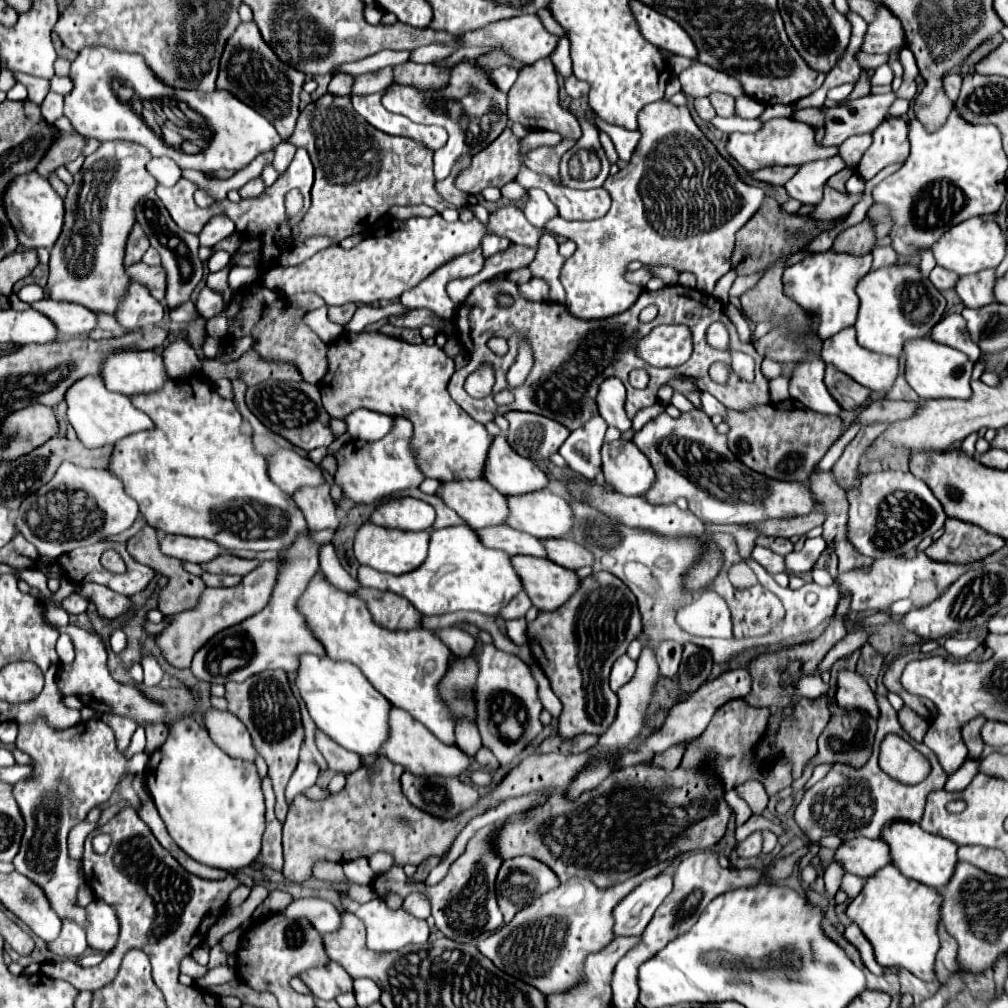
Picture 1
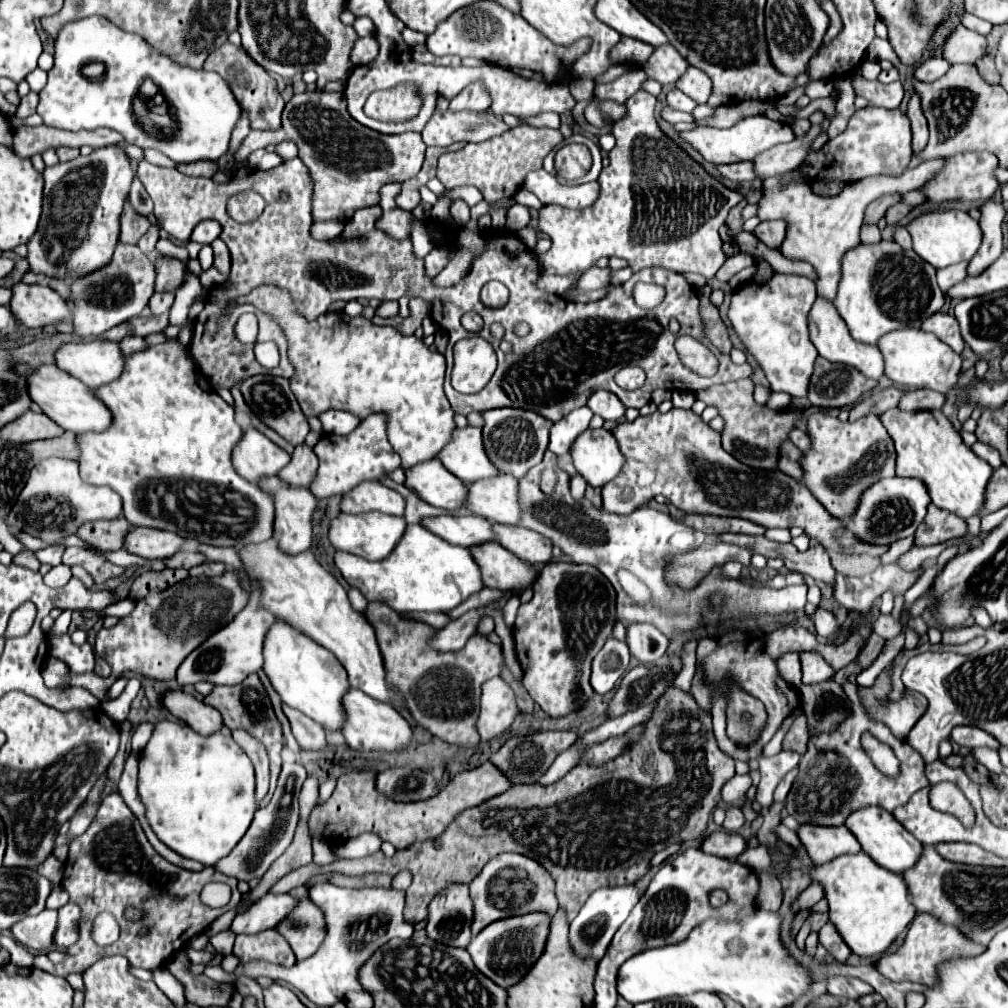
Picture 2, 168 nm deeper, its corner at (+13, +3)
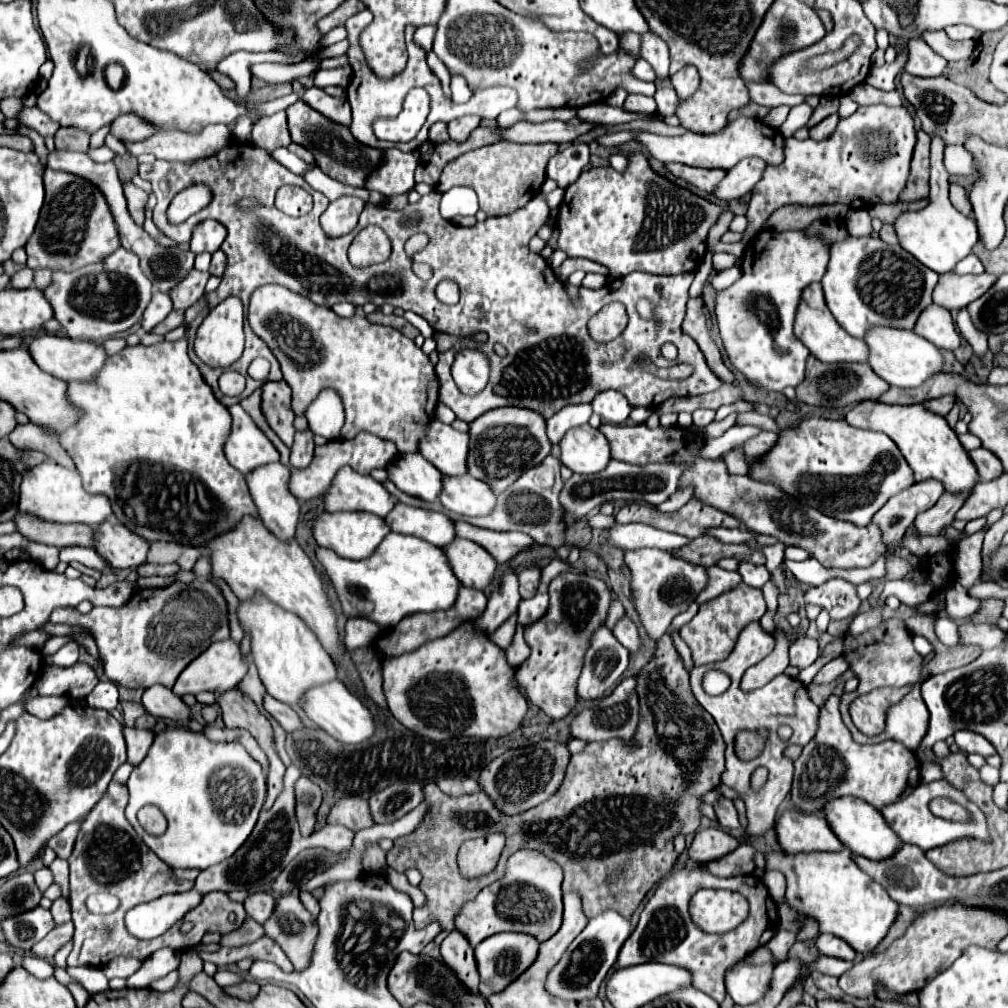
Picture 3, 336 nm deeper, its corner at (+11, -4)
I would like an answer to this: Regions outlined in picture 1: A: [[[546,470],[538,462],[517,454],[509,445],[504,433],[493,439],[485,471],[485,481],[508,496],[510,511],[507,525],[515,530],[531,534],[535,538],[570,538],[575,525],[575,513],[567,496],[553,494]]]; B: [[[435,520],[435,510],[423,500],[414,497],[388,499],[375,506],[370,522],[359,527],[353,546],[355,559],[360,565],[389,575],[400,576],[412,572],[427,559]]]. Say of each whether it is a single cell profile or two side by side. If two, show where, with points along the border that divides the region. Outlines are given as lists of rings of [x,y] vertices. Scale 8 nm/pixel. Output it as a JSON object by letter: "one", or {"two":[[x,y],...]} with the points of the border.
{"A":{"two":[[550,486],[537,491],[521,495],[510,495],[508,497]]},"B":{"two":[[370,522],[405,531],[424,530],[429,533]]}}

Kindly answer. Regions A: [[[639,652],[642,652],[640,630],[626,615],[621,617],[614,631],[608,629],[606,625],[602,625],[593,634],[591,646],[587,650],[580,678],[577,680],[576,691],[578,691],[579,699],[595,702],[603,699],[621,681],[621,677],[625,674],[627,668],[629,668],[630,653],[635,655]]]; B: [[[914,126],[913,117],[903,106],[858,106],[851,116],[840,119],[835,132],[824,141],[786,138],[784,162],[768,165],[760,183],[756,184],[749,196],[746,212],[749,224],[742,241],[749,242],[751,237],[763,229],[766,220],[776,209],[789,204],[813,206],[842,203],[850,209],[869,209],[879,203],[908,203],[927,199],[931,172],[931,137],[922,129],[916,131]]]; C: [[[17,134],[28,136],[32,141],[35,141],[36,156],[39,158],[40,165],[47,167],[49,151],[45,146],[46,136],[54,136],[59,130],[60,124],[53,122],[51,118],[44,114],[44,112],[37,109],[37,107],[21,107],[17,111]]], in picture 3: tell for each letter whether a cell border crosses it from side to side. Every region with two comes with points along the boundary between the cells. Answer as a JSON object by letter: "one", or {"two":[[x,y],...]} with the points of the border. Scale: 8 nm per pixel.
{"A":{"two":[[613,631],[613,635],[629,653]]},"B":{"two":[[917,131],[908,175],[904,187],[897,195],[897,200]]},"C":{"two":[[19,124],[32,128],[43,137]]}}

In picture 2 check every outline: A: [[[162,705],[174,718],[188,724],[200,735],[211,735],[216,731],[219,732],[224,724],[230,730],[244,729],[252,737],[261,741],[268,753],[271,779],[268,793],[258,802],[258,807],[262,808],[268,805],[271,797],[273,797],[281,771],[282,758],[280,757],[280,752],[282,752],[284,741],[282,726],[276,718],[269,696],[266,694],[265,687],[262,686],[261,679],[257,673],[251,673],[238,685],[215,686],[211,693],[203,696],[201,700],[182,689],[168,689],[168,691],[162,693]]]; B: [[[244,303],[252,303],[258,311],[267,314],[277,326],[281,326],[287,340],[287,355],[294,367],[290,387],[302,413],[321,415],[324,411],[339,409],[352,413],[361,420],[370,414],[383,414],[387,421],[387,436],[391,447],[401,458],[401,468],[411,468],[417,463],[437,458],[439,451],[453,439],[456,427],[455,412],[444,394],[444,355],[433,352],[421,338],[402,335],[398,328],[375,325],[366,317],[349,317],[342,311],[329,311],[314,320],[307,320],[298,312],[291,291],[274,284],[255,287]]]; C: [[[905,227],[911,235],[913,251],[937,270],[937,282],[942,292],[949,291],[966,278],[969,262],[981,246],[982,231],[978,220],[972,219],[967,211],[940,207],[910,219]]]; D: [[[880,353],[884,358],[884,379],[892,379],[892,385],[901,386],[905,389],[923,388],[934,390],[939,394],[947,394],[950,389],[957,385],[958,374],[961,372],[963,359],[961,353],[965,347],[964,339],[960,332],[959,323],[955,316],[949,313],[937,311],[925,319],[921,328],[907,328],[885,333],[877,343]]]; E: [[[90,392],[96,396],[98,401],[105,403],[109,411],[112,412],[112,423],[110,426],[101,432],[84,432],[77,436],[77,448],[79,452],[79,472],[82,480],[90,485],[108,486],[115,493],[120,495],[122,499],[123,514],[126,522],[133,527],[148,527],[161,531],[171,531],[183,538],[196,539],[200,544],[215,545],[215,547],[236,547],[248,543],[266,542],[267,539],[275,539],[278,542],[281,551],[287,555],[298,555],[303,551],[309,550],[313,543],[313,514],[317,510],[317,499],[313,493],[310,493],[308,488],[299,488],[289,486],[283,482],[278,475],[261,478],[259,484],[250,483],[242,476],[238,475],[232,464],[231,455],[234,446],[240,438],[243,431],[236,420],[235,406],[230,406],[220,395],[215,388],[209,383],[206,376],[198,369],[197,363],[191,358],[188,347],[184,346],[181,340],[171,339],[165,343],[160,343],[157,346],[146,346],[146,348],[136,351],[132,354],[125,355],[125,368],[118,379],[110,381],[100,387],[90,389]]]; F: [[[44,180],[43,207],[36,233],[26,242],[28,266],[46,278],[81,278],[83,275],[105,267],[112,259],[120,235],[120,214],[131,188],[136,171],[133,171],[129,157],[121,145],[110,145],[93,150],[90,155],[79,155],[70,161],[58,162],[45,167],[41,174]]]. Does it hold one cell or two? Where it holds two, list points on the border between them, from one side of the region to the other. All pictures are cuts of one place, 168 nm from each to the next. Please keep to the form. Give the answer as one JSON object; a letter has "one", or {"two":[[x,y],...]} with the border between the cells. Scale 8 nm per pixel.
{"A":{"two":[[202,699],[219,712],[223,723]]},"B":"one","C":{"two":[[968,262],[958,261],[937,270]]},"D":{"two":[[920,328],[933,332],[959,354]]},"E":{"two":[[257,486],[272,497],[274,505],[273,537]]},"F":"one"}

